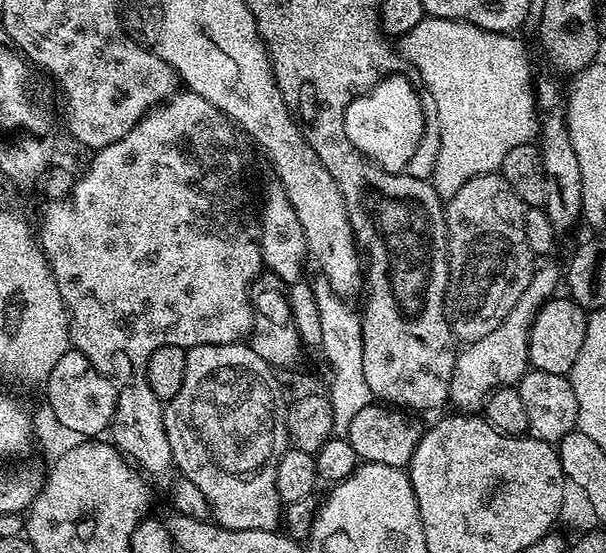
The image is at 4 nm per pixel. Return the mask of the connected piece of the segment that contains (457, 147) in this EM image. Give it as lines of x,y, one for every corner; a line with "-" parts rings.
427,16
400,38
401,60
405,64
407,61
418,72
438,120
438,154
434,157
434,174
429,174
428,180
439,198
456,195
456,191
476,175
499,172
504,155
508,155
512,147
531,144
533,137
530,136
539,132
540,117
536,112
532,81
530,85
530,69
526,66
522,45
516,38
508,33
484,31
472,23

